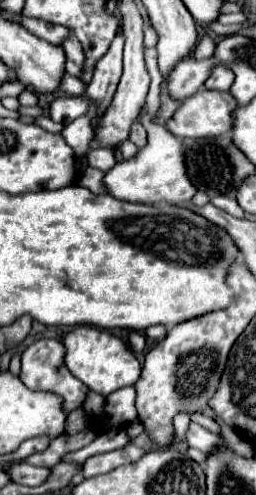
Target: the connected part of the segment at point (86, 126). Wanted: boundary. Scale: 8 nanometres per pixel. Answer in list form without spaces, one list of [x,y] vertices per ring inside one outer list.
[[[90,103],[88,115],[84,115],[84,117],[68,123],[68,125],[64,127],[64,131],[62,131],[62,137],[64,137],[66,143],[74,149],[74,153],[76,153],[78,159],[86,157],[86,155],[92,151],[92,149],[90,149],[90,143],[92,143],[92,139],[94,139],[94,131],[92,131],[92,127],[90,127],[90,119],[92,119],[95,114],[96,105]]]

